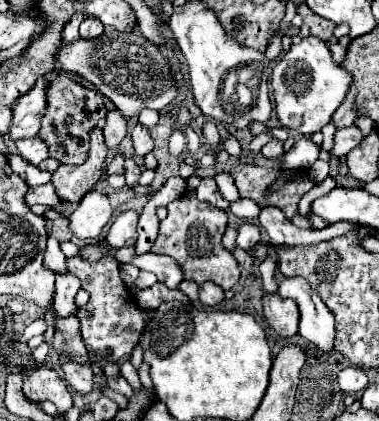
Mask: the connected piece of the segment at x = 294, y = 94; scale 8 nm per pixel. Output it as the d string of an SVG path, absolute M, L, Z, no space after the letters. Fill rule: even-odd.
M309 35L303 41L293 43L289 51L275 61L271 73L275 111L281 125L285 125L287 129L295 129L303 135L321 131L321 127L331 121L331 113L335 113L335 109L343 101L349 83L351 75L337 63L333 63L331 51L325 41Z

